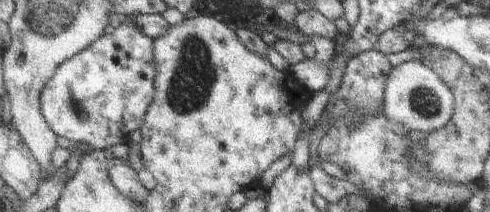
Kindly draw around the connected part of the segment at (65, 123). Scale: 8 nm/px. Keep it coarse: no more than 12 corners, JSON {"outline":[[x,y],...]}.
{"outline":[[127,18],[42,91],[55,135],[128,144],[156,96],[155,39]]}

